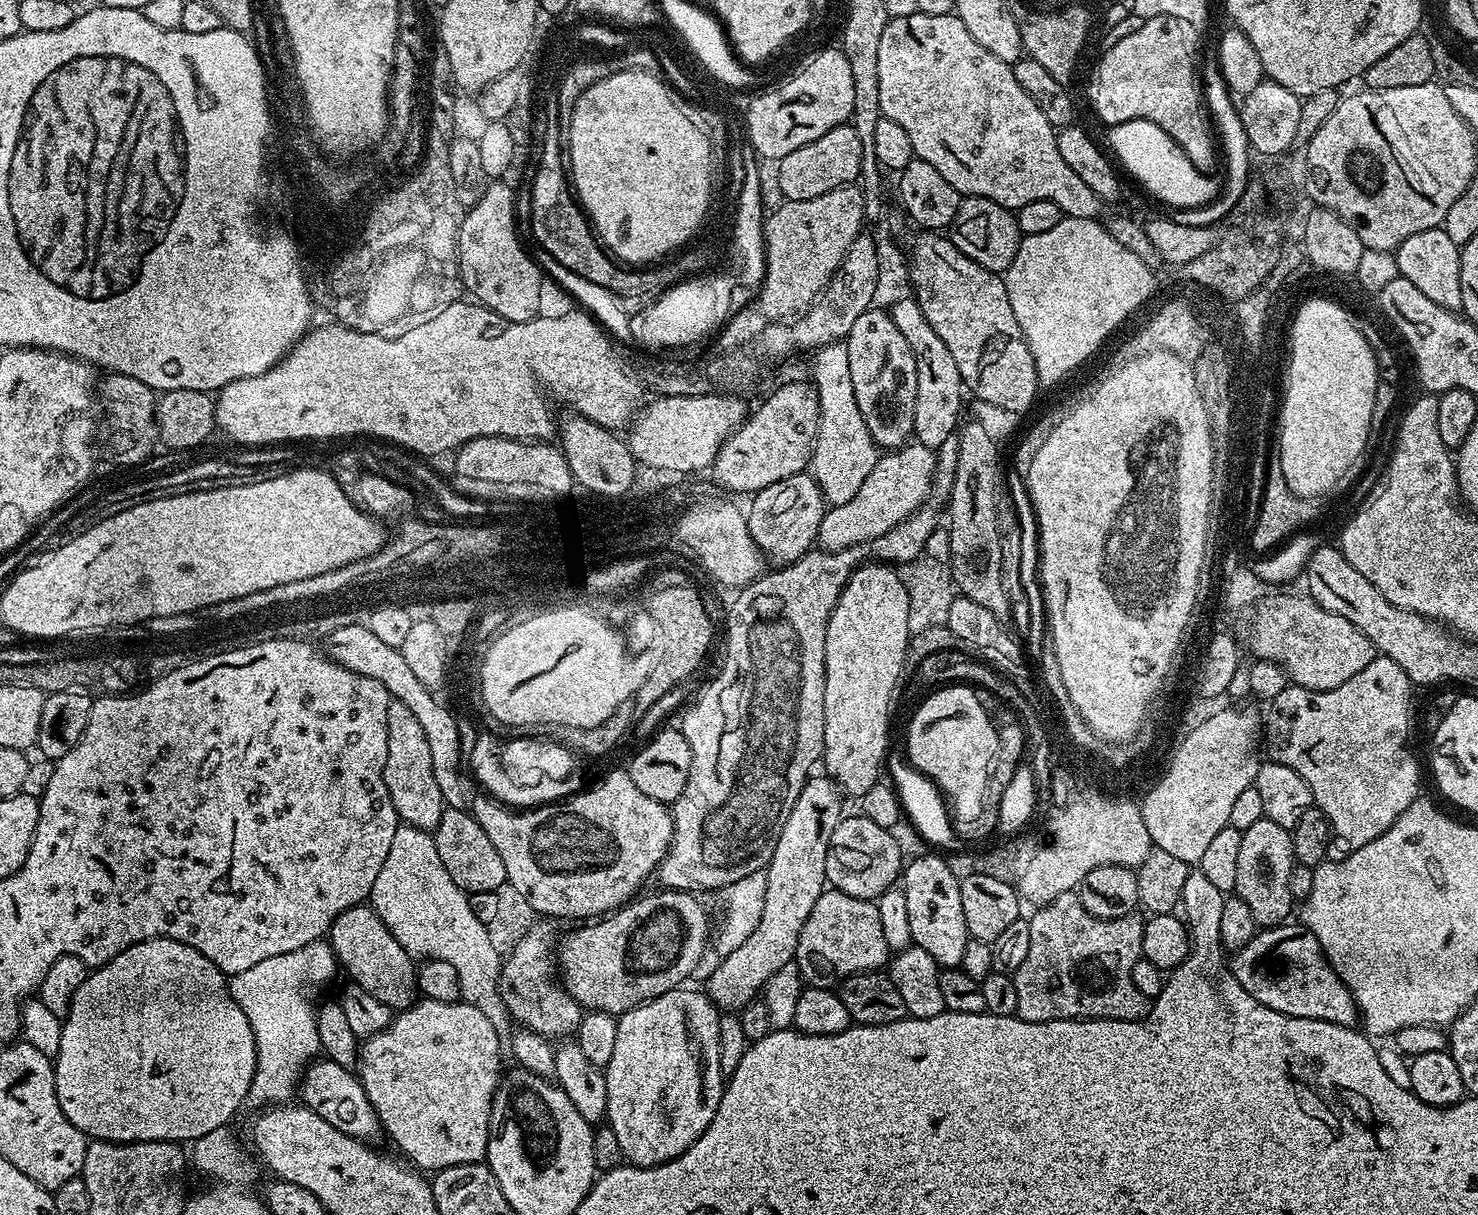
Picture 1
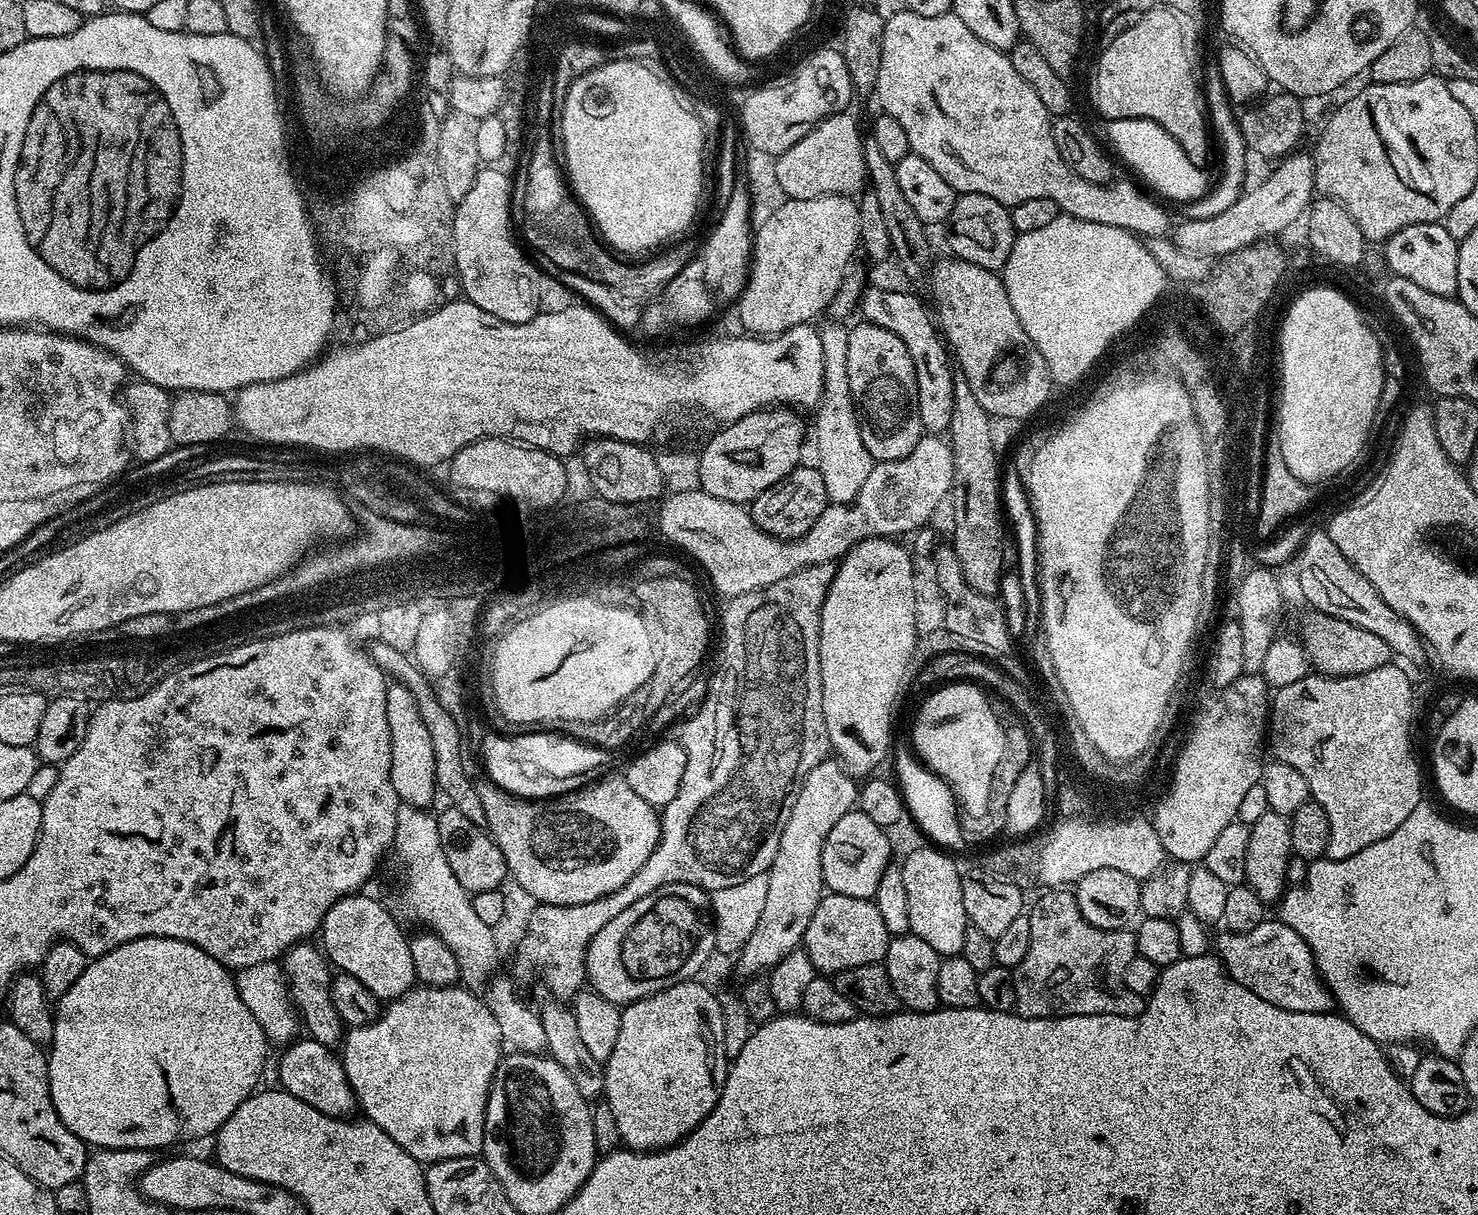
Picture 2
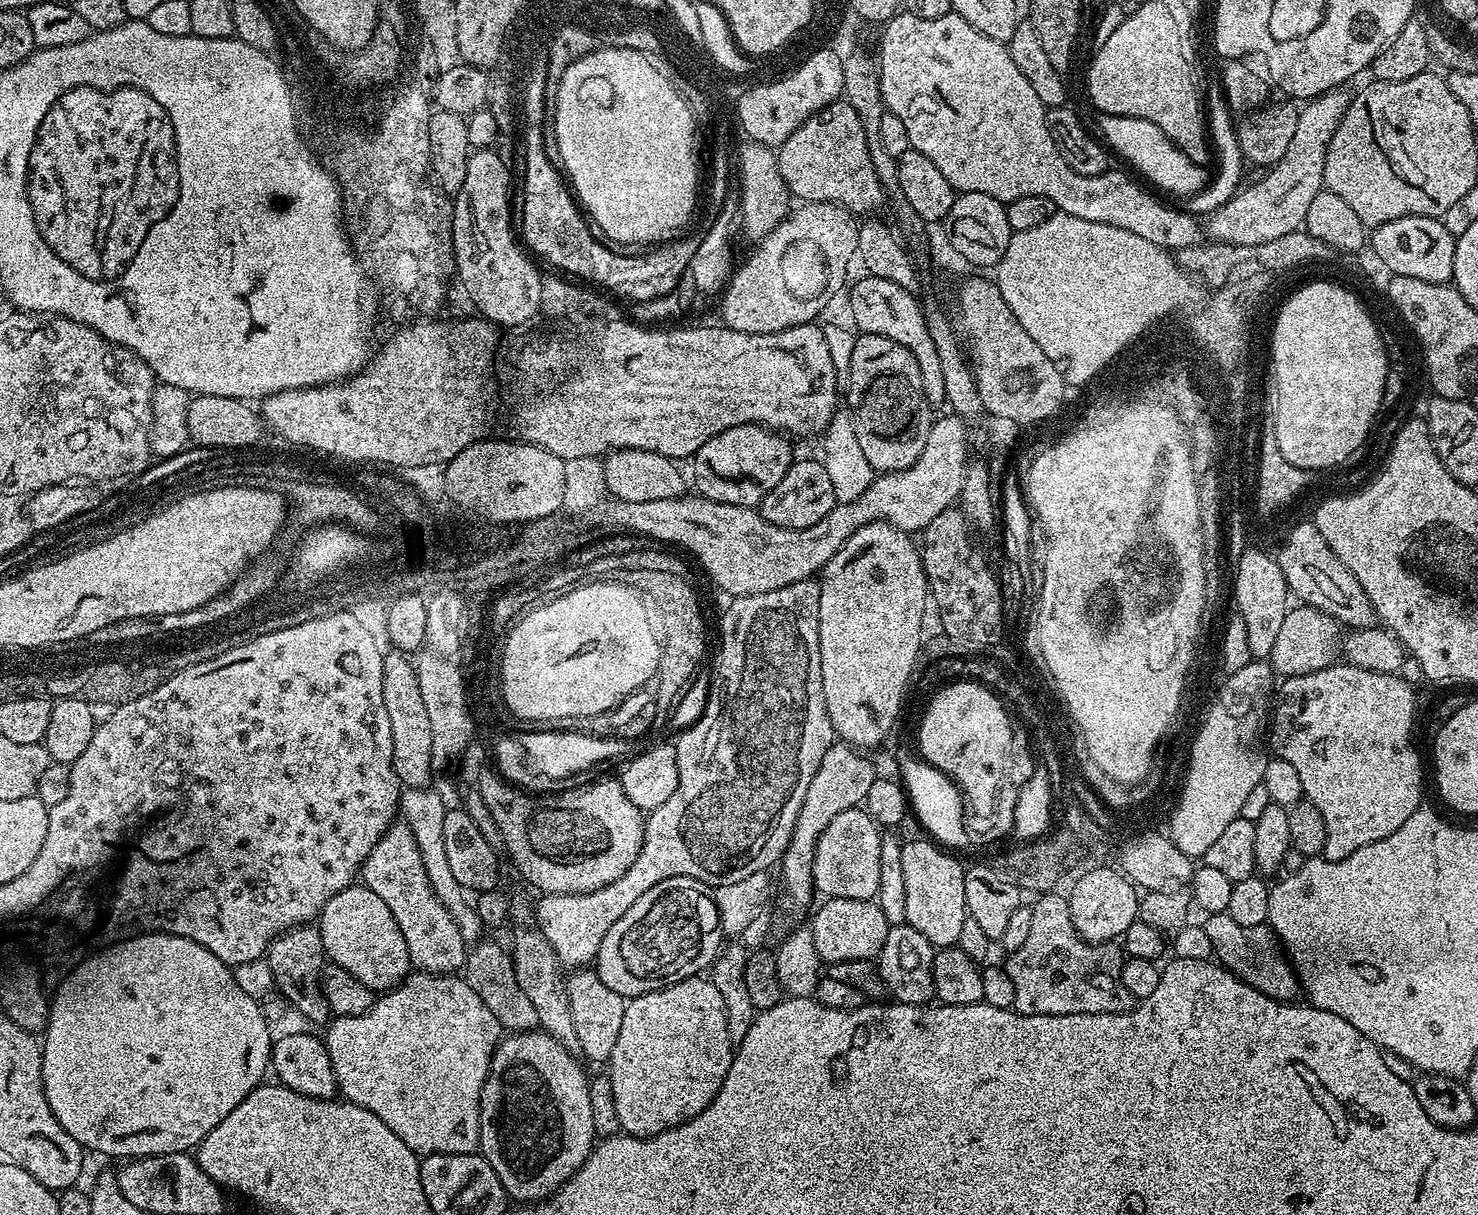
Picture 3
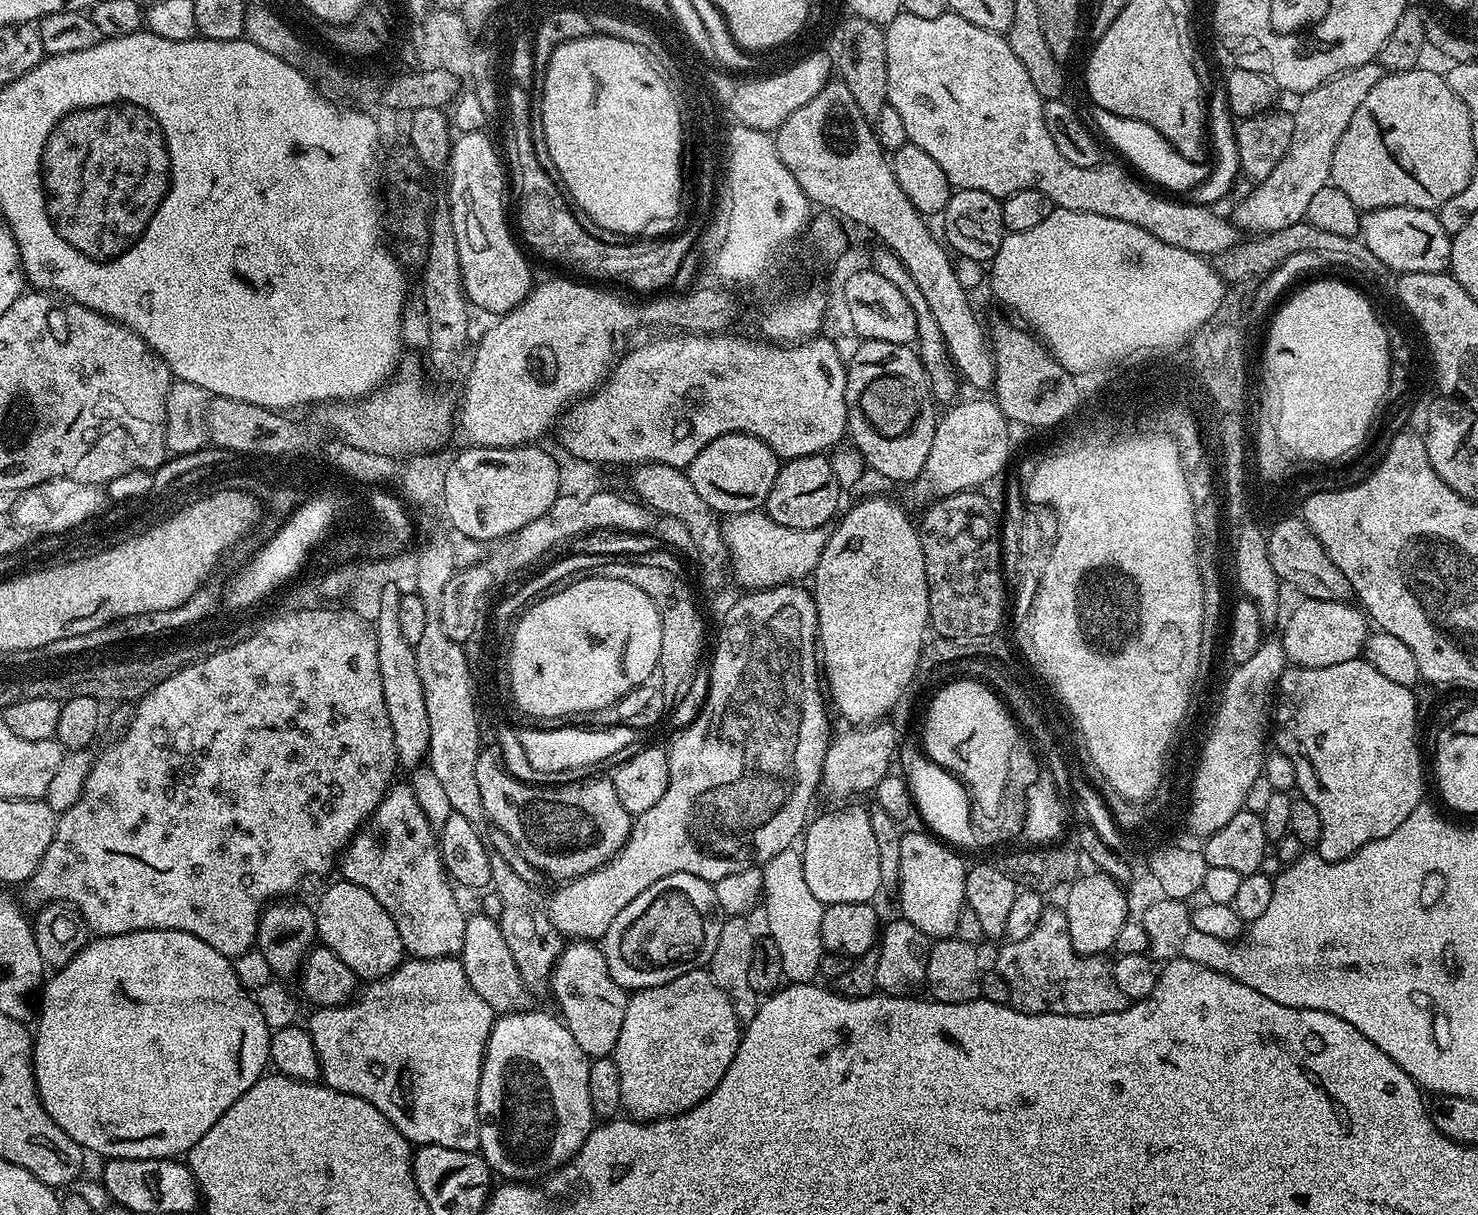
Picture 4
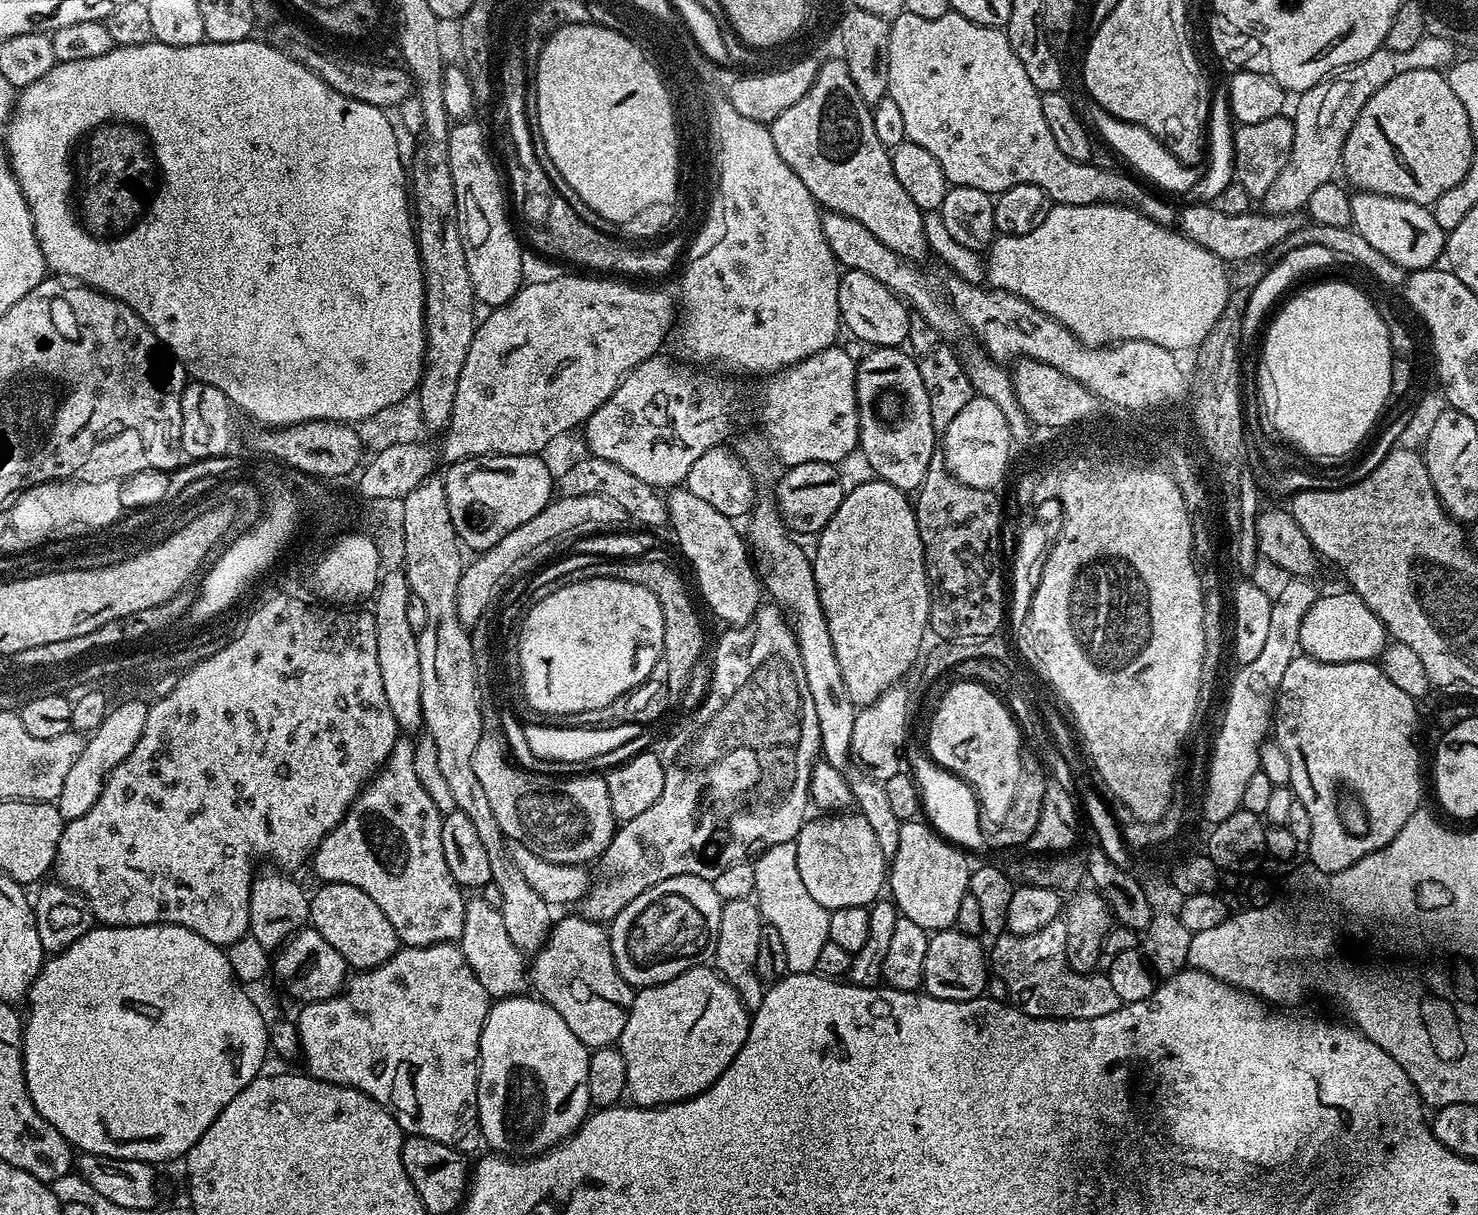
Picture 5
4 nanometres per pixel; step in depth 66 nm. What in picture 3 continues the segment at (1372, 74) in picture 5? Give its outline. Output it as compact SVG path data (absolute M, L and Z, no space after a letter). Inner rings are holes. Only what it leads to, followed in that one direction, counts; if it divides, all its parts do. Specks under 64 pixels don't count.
M1333 90L1315 96L1300 108L1298 126L1286 154L1265 171L1268 173L1261 180L1254 181L1249 188L1241 187L1230 202L1207 217L1206 232L1212 235L1209 237L1215 243L1258 246L1258 242L1274 242L1274 238L1282 238L1282 234L1303 229L1310 201L1324 188L1326 150L1330 138L1334 138L1334 130L1338 130L1340 119L1346 114L1349 99L1349 93L1344 90Z

